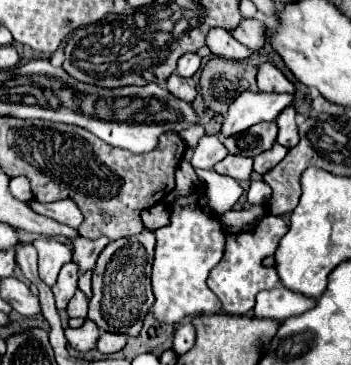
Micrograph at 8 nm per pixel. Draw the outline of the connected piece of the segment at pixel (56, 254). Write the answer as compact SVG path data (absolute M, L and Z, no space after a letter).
M39 238L33 242L33 246L39 252L39 278L53 286L57 282L57 274L63 264L71 262L71 246L55 240L55 238Z

